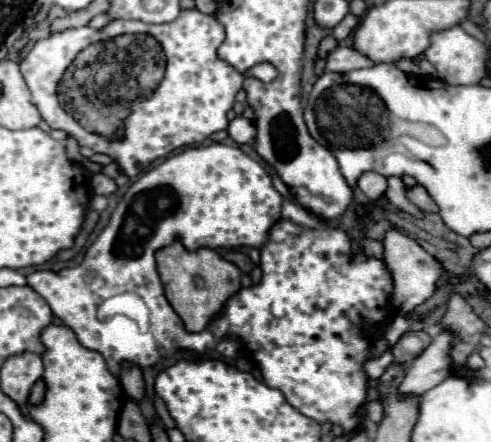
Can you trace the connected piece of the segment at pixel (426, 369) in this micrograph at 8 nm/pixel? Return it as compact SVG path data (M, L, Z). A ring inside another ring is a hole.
M441 331L435 341L413 361L397 393L399 397L419 397L451 373L451 359L447 357L447 345L451 345L451 333Z

